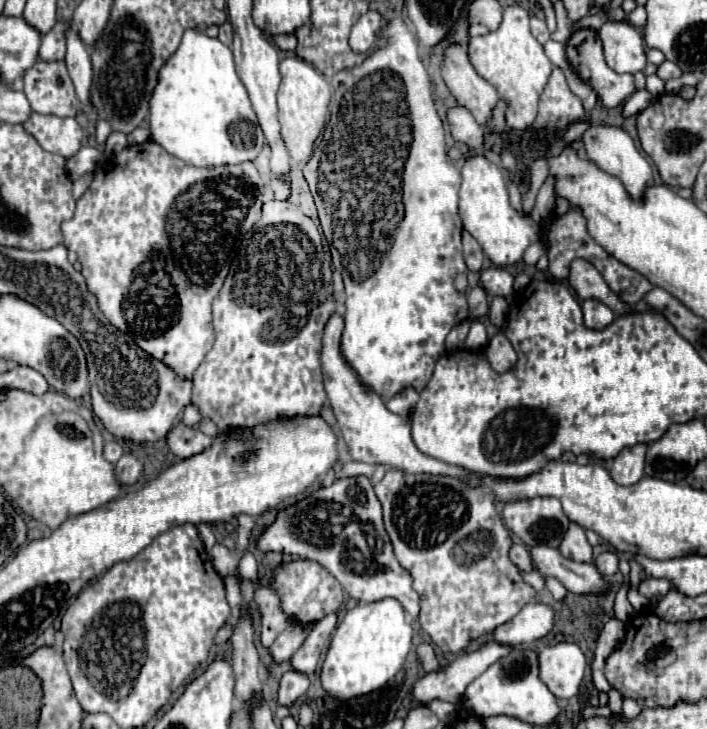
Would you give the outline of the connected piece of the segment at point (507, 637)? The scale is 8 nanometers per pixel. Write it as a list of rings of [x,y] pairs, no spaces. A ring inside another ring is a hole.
[[[530,602],[510,622],[494,630],[494,640],[500,644],[532,644],[544,638],[554,626],[554,610],[542,602]]]

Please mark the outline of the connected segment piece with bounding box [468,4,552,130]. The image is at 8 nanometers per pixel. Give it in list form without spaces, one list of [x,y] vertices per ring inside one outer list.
[[[514,4],[504,8],[502,24],[496,32],[474,36],[468,44],[468,58],[474,70],[488,80],[502,100],[508,102],[506,110],[506,124],[512,130],[528,130],[536,118],[538,110],[538,96],[544,90],[548,76],[552,72],[552,62],[544,54],[542,44],[534,40],[530,34],[530,14],[526,8]]]

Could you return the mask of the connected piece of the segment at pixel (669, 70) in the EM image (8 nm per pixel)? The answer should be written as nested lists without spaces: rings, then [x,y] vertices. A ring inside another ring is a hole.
[[[664,60],[660,66],[658,66],[658,76],[666,82],[666,80],[670,80],[670,78],[678,78],[682,74],[682,70],[674,64],[674,62],[668,62],[668,60]]]

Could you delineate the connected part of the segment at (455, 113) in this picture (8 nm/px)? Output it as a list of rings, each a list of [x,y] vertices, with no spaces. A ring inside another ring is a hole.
[[[456,106],[456,108],[450,108],[448,110],[448,122],[450,122],[450,132],[452,132],[452,138],[456,142],[464,142],[468,144],[472,150],[480,150],[484,146],[484,128],[474,120],[474,116],[462,108],[462,106]]]

